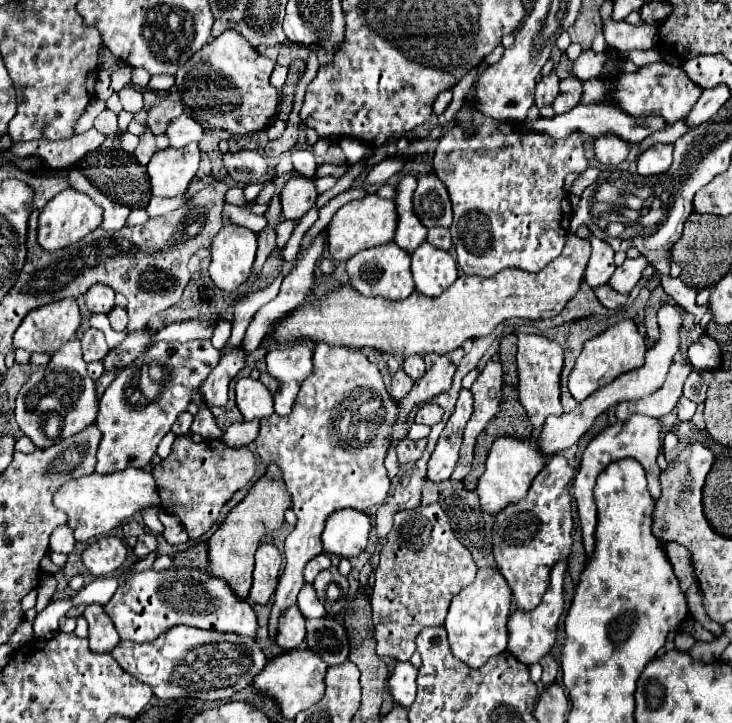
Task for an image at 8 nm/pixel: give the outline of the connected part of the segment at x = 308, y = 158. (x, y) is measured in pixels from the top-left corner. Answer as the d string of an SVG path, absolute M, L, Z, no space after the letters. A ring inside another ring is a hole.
M304 148L292 150L292 164L300 174L314 174L314 170L316 170L314 154L310 150L304 150Z

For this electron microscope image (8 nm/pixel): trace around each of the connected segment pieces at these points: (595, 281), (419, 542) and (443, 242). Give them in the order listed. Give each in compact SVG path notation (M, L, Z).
M590 234L590 248L592 248L592 254L590 254L590 260L588 260L588 266L586 266L586 276L584 280L596 288L600 284L606 284L610 280L610 276L614 274L614 250L610 248L610 244L606 244L604 240L596 238L594 234Z
M436 504L400 510L388 532L378 568L374 570L372 620L376 628L376 652L396 660L410 660L414 638L426 626L444 626L454 594L474 582L476 562L470 550L454 536L448 516Z
M442 226L430 228L426 240L428 240L432 246L442 248L442 250L448 250L448 248L452 246L452 242L450 242L450 232L448 232L448 228L442 228Z

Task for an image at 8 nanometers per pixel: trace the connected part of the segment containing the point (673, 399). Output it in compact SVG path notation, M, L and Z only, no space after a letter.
M674 362L670 366L668 378L662 384L660 390L656 390L654 394L646 396L646 398L638 398L638 400L630 400L630 402L622 402L616 406L616 418L620 422L624 422L626 418L630 418L632 414L646 414L646 416L656 416L662 418L664 414L672 412L678 404L678 398L682 396L682 384L690 374L690 366L688 364L678 364Z

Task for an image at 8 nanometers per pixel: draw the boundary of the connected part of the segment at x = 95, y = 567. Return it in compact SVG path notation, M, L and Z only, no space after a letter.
M104 536L82 552L82 564L92 576L110 576L126 560L126 544L122 538Z

